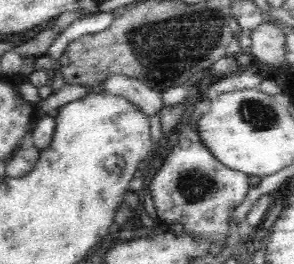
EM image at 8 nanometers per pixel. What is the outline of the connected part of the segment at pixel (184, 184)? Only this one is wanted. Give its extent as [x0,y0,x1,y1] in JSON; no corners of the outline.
[147,120,249,242]

